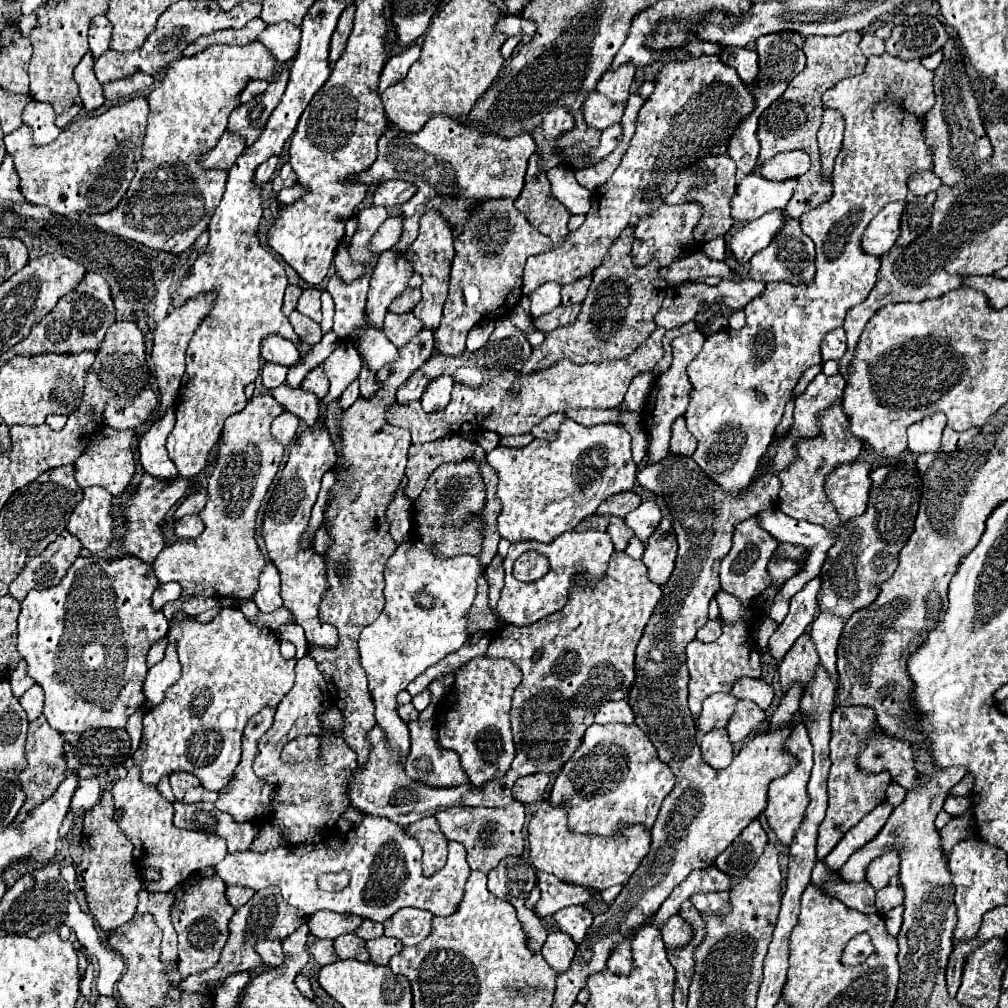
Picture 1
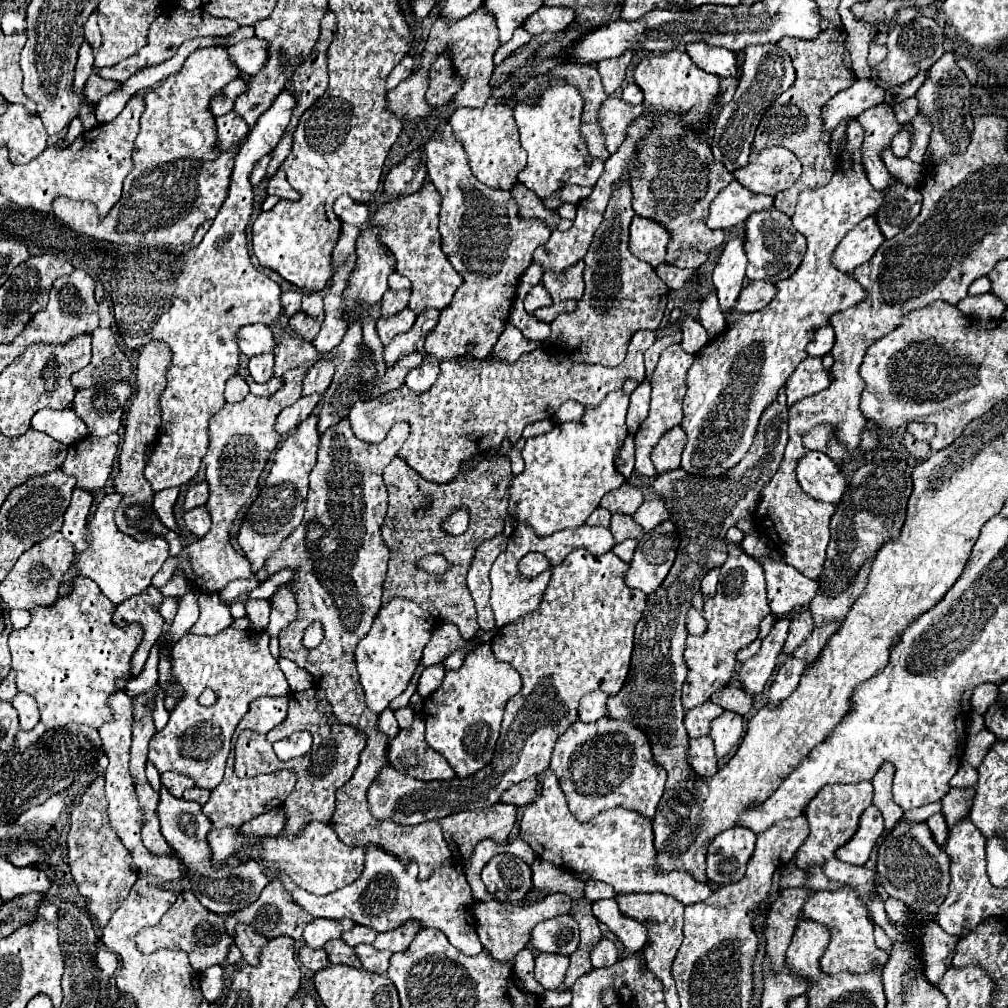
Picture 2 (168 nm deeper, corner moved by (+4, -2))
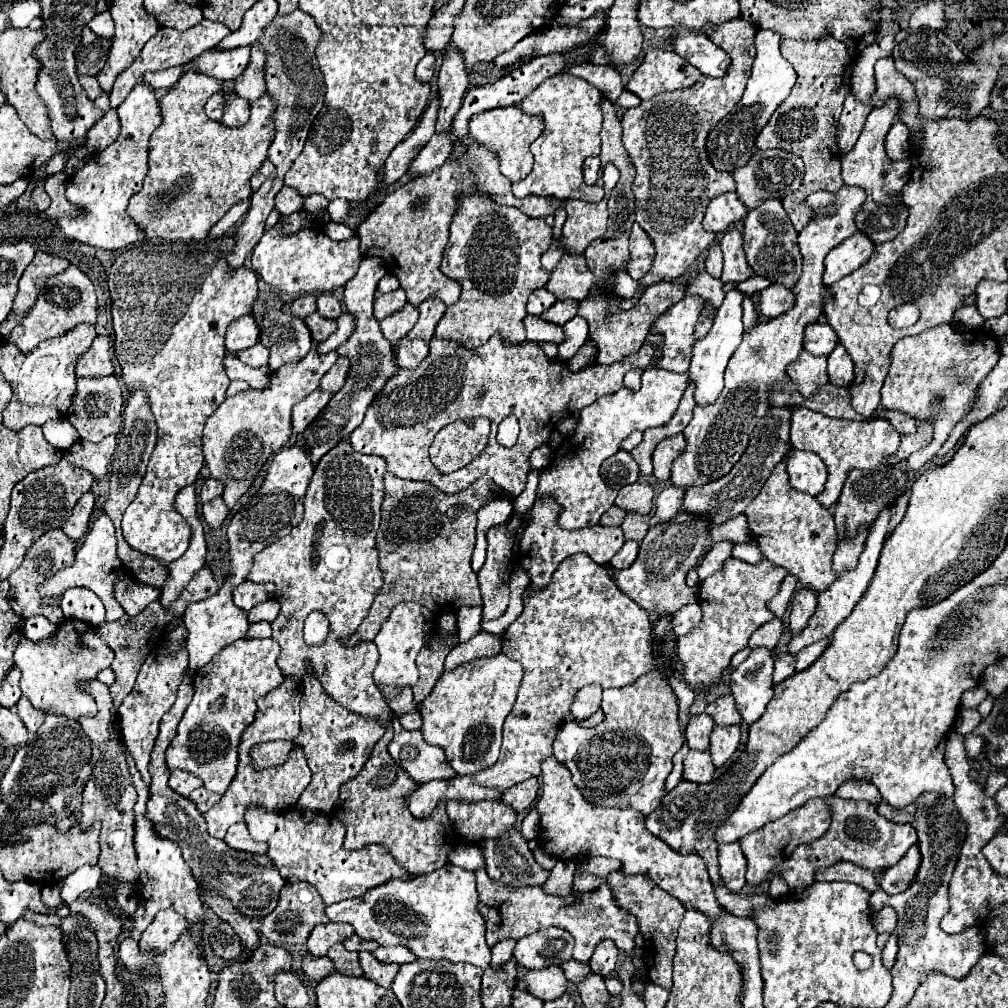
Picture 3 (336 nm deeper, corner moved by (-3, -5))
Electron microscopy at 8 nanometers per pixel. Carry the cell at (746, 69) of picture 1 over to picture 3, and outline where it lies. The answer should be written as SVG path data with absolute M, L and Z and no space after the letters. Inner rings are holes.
M681 32L673 40L673 50L709 78L725 76L731 64L727 52L721 50L717 44L713 44L705 34Z

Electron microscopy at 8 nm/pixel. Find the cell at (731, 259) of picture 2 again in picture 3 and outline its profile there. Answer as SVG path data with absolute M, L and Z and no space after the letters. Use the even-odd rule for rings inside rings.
M729 290L723 304L721 304L721 308L715 314L713 328L693 348L689 376L697 386L697 390L695 390L697 404L711 404L713 400L717 400L717 396L723 390L723 372L727 368L727 362L729 362L733 350L741 344L741 336L743 336L743 300L745 300L743 292Z

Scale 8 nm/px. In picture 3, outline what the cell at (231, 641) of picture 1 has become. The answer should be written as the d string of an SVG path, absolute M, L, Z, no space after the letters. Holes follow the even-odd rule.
M273 638L267 640L237 640L227 646L223 646L211 662L207 662L203 668L199 668L193 676L193 688L195 696L185 710L177 734L167 746L165 758L169 770L181 768L185 772L191 772L199 776L207 790L223 794L227 786L231 784L237 768L237 746L241 732L247 728L247 724L253 722L257 700L273 688L281 686L281 680L285 680L281 668L277 666L279 658L279 644ZM219 696L225 696L225 706L219 712L209 712L209 704L215 702Z

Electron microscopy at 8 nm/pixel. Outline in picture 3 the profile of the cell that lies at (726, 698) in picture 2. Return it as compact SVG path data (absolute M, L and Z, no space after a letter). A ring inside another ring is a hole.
M729 694L729 696L721 696L721 698L717 698L715 702L707 704L705 712L707 712L709 716L713 716L715 724L727 726L727 724L741 724L741 722L743 722L743 718L741 718L741 714L739 714L739 710L737 710L735 698L733 698L731 694Z

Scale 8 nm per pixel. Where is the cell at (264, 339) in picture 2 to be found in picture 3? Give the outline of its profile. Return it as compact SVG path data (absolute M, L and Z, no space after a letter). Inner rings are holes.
M243 316L241 320L235 320L233 324L229 324L227 328L227 338L225 338L225 344L227 344L227 350L237 354L245 348L251 348L259 342L259 326L257 322L251 318L251 316Z

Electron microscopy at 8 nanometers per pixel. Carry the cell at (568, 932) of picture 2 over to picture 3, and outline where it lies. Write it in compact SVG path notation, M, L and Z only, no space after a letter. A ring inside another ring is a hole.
M553 926L541 932L523 936L517 942L513 956L521 966L533 970L533 968L545 968L545 966L573 960L573 948L575 948L575 942L571 932Z

